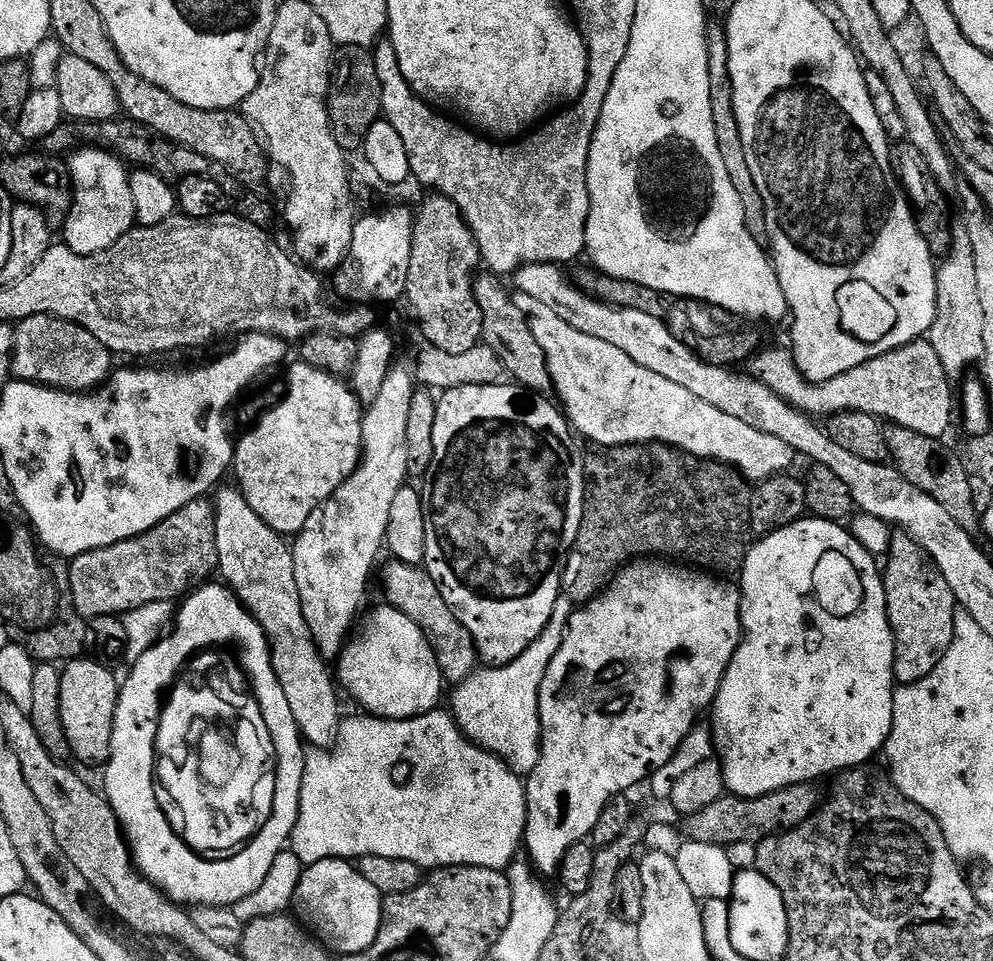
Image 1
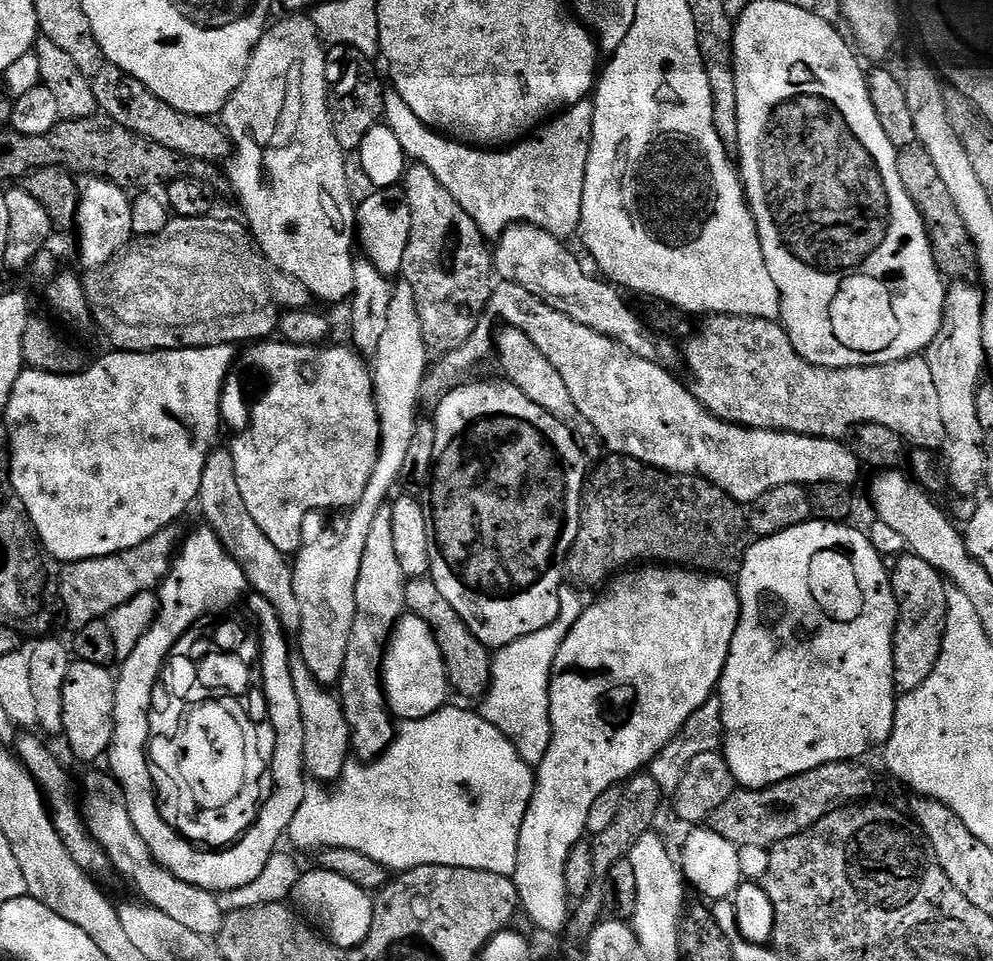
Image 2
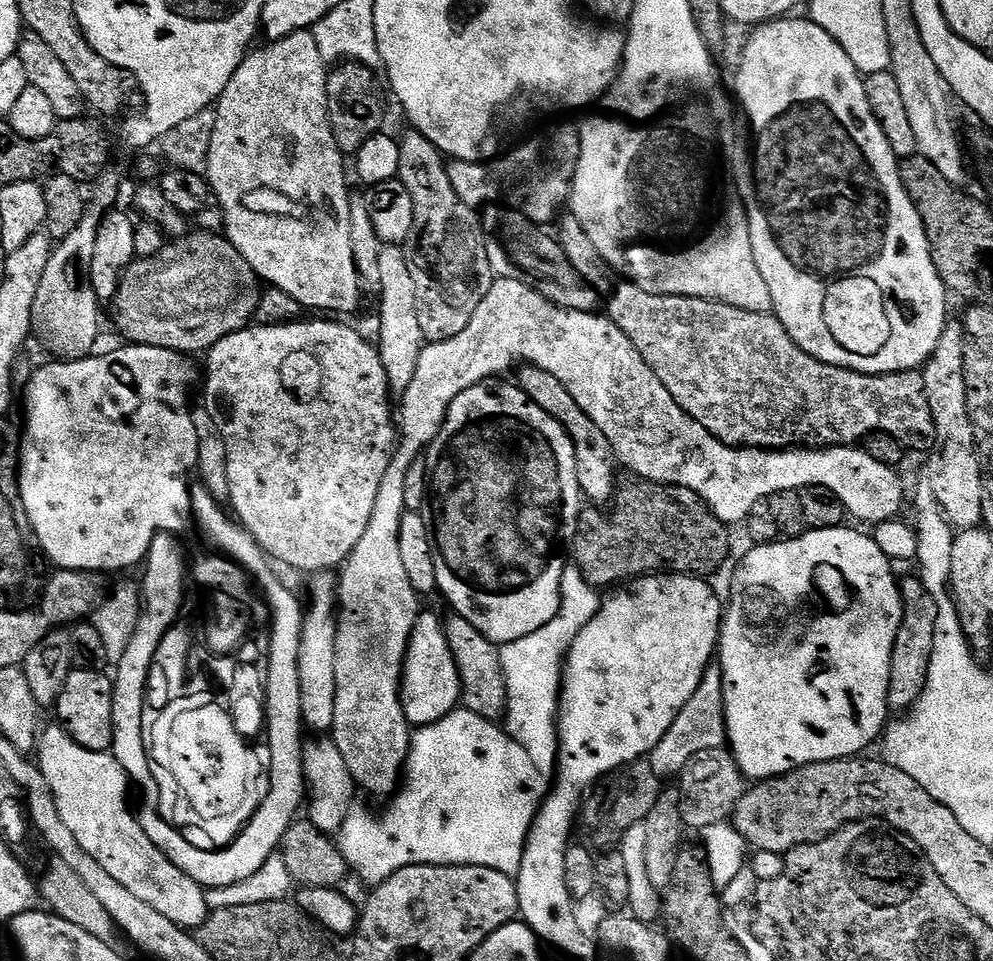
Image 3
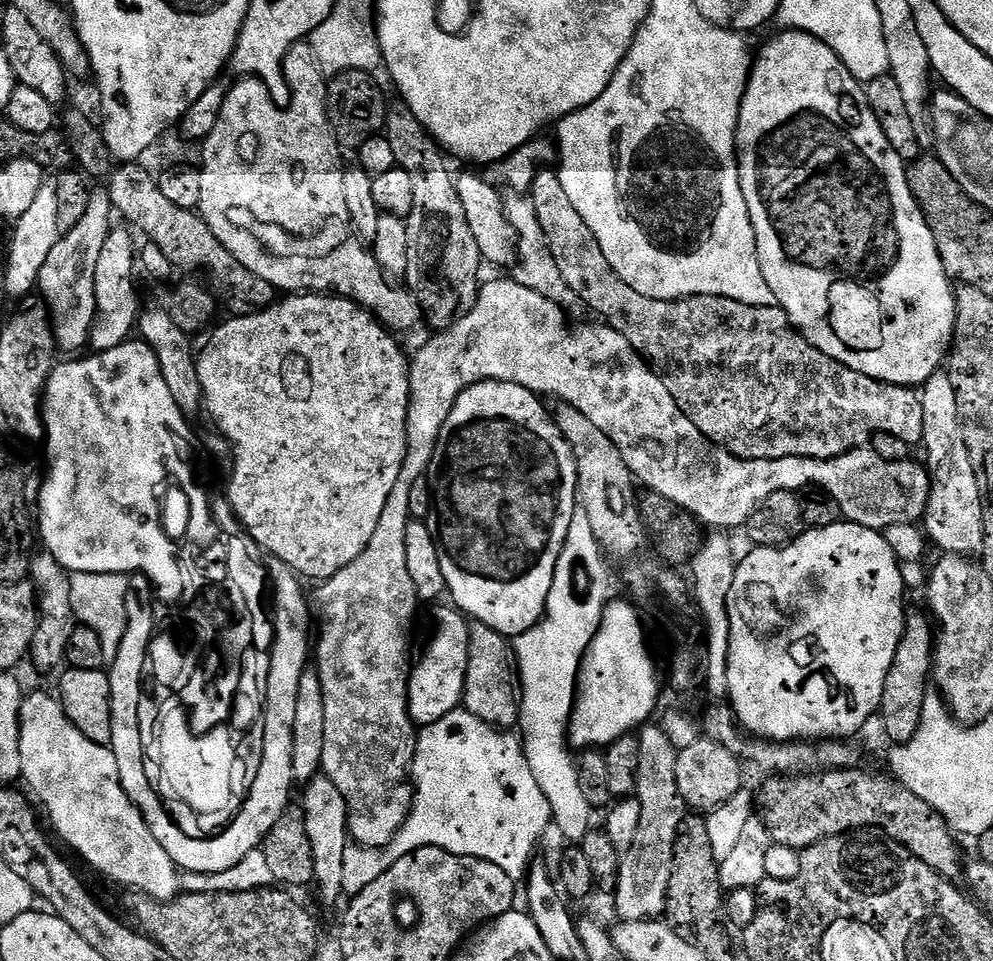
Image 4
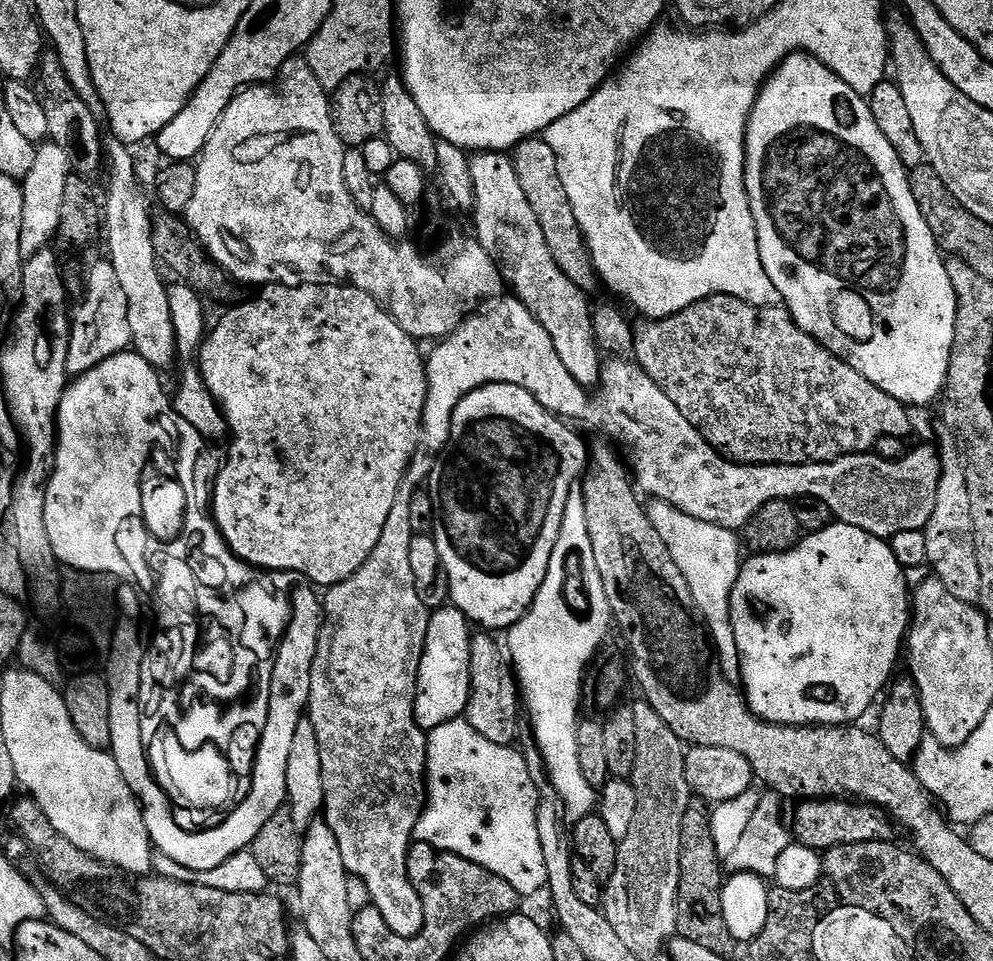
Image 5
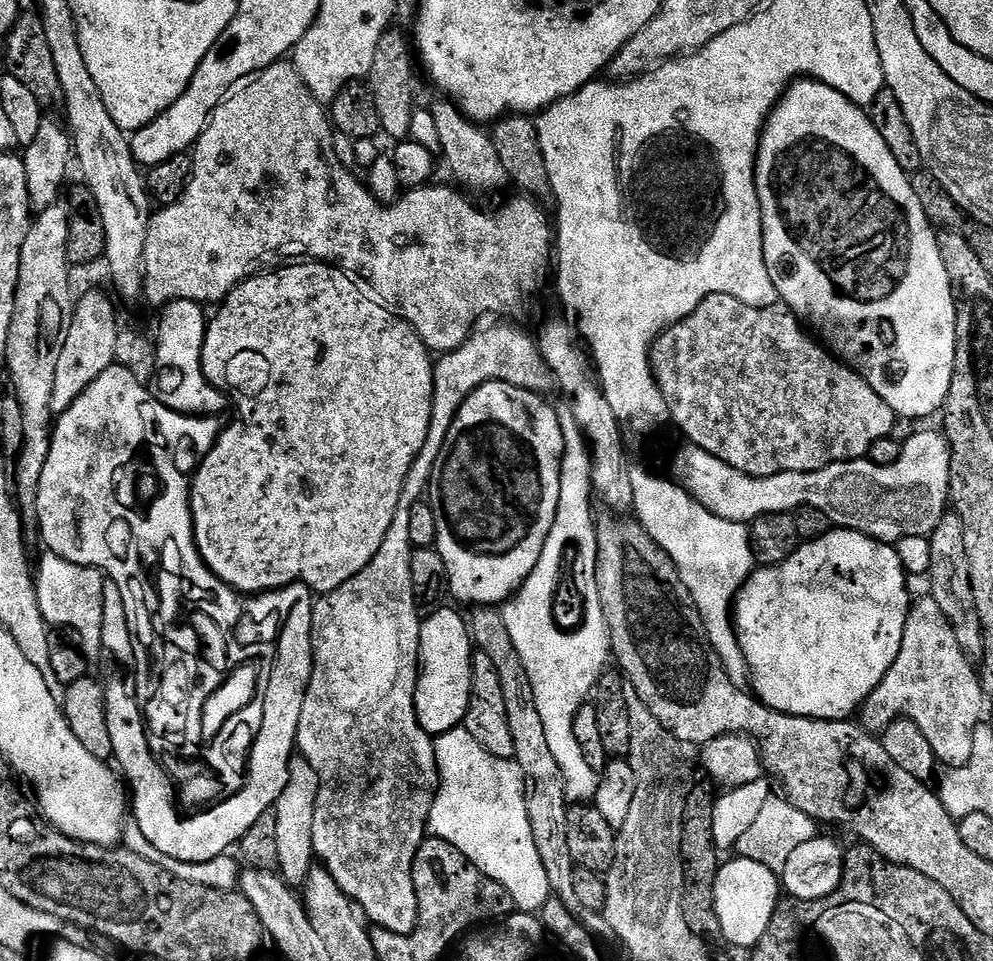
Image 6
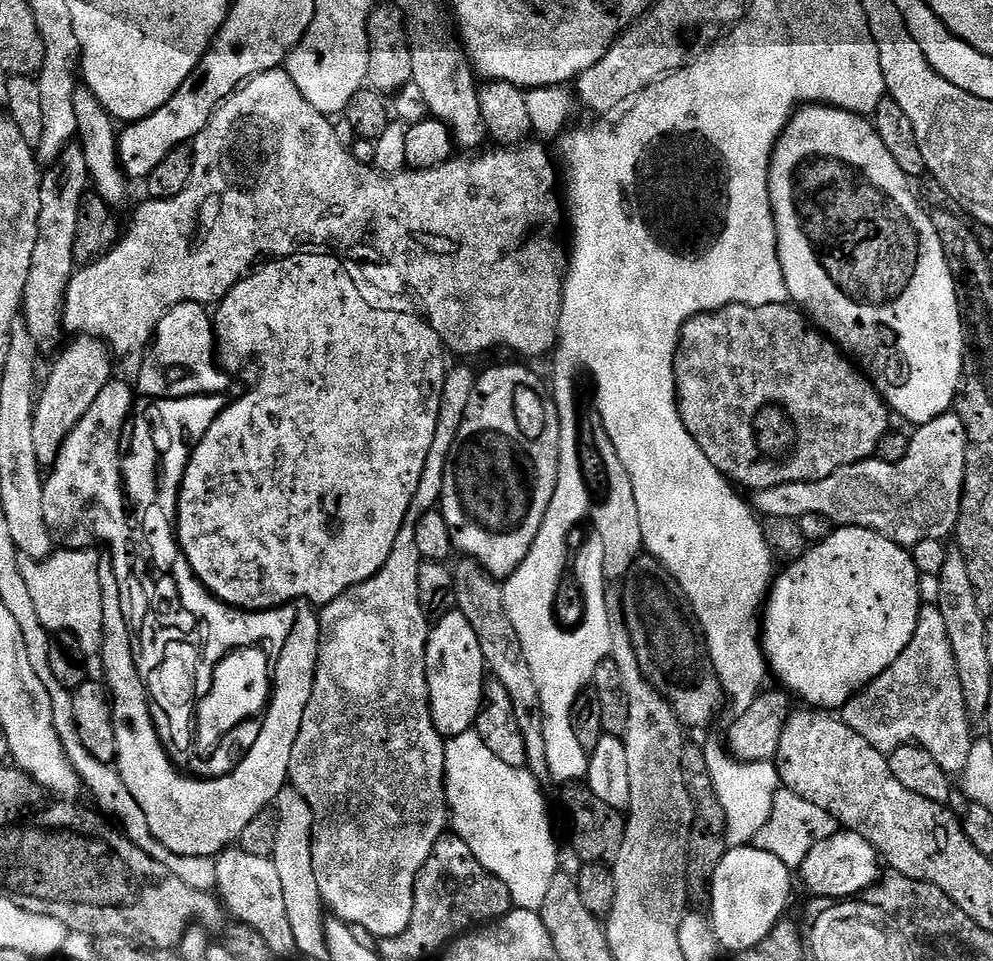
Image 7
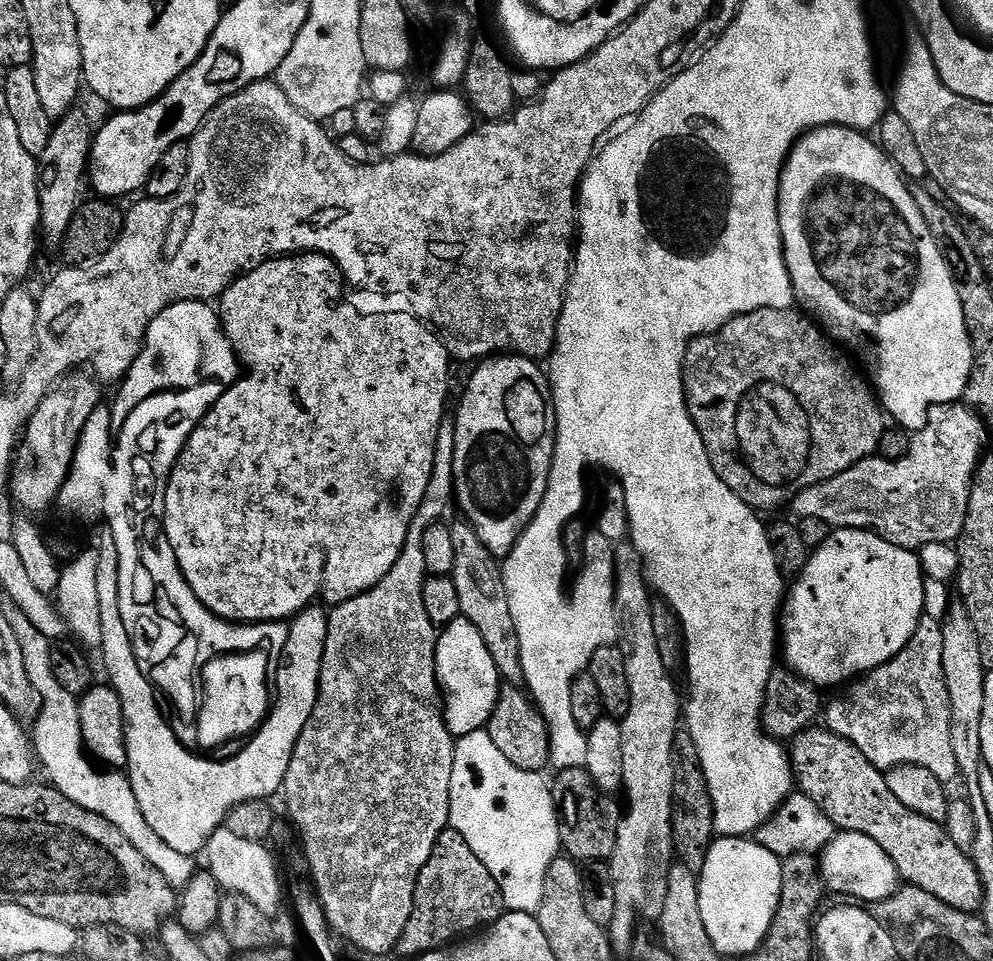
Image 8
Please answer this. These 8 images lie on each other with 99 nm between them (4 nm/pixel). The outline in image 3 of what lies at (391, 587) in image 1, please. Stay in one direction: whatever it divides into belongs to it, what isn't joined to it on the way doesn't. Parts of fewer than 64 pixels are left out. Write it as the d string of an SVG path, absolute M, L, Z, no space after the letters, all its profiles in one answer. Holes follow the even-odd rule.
M455 614L449 617L444 629L450 642L450 650L454 654L454 662L458 666L463 707L487 720L503 721L508 710L508 691L500 661L500 648L487 640L470 622L466 622L466 618Z

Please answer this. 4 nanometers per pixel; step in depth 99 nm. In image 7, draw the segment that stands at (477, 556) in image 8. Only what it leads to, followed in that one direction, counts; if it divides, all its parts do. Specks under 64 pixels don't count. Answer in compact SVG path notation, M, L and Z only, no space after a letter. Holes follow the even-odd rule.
M460 558L457 561L452 568L455 607L474 629L474 635L478 637L478 646L482 646L484 667L490 673L491 679L502 682L506 694L510 694L510 706L514 706L514 722L518 722L518 730L522 730L522 742L526 744L528 771L537 778L547 777L546 730L542 718L542 698L538 698L538 686L534 686L534 674L530 674L530 662L526 662L526 654L514 630L514 622L510 622L501 581L489 576L478 562L467 558Z

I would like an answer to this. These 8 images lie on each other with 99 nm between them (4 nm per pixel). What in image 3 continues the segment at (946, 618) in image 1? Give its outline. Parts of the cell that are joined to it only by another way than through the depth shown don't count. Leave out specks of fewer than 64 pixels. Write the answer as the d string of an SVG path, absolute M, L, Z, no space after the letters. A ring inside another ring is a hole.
M908 578L900 584L900 601L904 607L904 617L894 642L894 654L890 658L888 691L889 709L896 714L903 714L914 707L922 690L926 690L930 658L934 654L934 625L938 622L938 606L920 579Z

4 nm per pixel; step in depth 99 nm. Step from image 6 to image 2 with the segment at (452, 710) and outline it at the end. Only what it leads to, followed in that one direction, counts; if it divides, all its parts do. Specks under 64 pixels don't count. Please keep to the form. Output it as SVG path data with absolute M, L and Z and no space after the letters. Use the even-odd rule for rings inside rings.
M405 614L397 622L384 654L382 683L388 711L401 721L426 718L449 703L450 685L442 650L438 650L438 642L422 618Z

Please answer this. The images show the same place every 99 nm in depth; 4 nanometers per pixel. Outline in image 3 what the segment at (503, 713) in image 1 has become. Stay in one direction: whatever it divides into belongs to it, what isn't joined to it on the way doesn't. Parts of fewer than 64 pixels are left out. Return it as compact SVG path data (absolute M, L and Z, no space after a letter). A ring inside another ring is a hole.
M576 566L565 567L560 587L560 612L542 630L534 630L526 638L500 648L500 661L506 678L508 691L508 710L506 731L508 735L530 754L534 766L545 778L551 777L558 768L560 755L560 733L558 717L560 714L560 685L564 674L564 661L580 631L586 627L599 610L602 596L584 578Z

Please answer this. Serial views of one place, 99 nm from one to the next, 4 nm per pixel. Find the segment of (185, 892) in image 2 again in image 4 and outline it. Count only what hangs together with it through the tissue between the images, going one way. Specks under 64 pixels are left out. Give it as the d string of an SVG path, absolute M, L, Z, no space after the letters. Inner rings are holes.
M36 692L25 695L24 704L20 707L20 753L22 754L22 780L32 787L31 795L44 803L44 808L48 811L48 816L52 819L52 824L56 827L61 838L85 860L92 868L97 868L104 876L109 876L116 884L125 884L128 890L132 892L143 892L145 896L149 896L151 900L174 900L181 895L182 887L180 878L181 869L176 867L176 863L170 858L170 854L166 854L166 850L162 850L162 842L158 842L158 838L154 838L154 834L150 834L150 826L144 820L144 816L134 806L134 802L130 802L130 798L126 794L126 790L122 790L120 779L118 778L118 762L114 762L114 754L111 747L103 744L95 744L90 742L90 738L86 738L86 734L82 734L70 722L70 718L66 718L64 707L61 706L59 699L55 695L47 696L44 692Z

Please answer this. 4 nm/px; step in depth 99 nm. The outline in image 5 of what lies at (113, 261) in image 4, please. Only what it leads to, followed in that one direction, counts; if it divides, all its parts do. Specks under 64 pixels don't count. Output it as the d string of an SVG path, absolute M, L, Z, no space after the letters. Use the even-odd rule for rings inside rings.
M107 259L100 261L88 272L88 293L80 304L80 309L75 309L71 317L72 333L68 339L68 353L66 354L66 370L70 374L89 372L94 366L106 362L119 352L129 351L132 339L130 338L130 324L126 322L126 296L122 294L122 288L118 286L118 274L114 274L114 266Z

